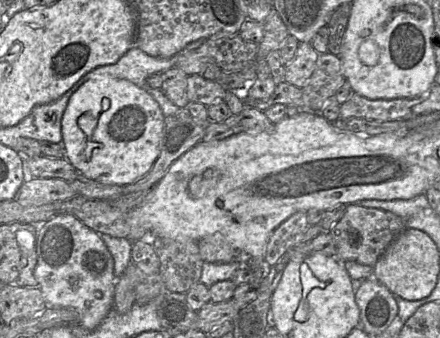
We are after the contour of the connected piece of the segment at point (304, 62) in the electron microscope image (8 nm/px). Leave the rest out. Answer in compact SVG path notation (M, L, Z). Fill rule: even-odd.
M300 42L294 59L285 65L285 81L302 88L315 71L318 56L311 42Z

